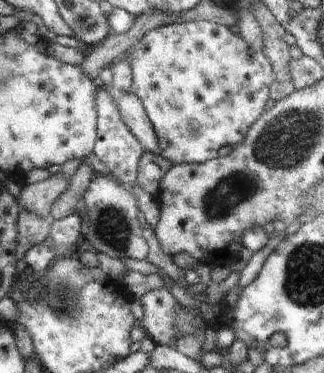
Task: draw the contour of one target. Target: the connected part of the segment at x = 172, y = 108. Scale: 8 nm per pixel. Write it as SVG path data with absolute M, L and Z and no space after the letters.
M189 20L177 23L170 23L158 29L148 31L147 35L142 35L139 43L134 43L134 46L127 52L126 61L132 67L132 87L131 91L140 99L142 107L150 123L154 127L154 132L158 137L158 153L157 157L166 159L171 164L192 163L200 164L207 160L212 160L218 156L218 151L224 146L237 146L238 143L246 138L250 127L263 115L267 101L269 100L270 85L274 82L274 73L270 61L266 59L263 53L251 52L244 39L238 34L233 33L232 28L228 28L224 24L216 24L205 20Z

